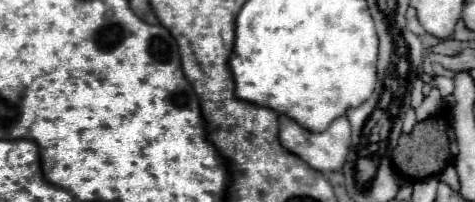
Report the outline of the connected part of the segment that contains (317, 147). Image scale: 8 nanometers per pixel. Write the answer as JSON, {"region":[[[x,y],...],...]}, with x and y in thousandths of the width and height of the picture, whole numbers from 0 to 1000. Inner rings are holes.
{"region":[[[587,569],[587,688],[596,708],[596,728],[613,757],[621,757],[625,777],[634,777],[642,807],[651,807],[663,847],[688,856],[688,847],[718,847],[731,787],[731,748],[735,748],[735,708],[739,708],[739,619],[726,579],[705,589],[684,649],[676,658],[655,658],[642,629],[634,629],[625,599],[617,599],[604,569]]]}

